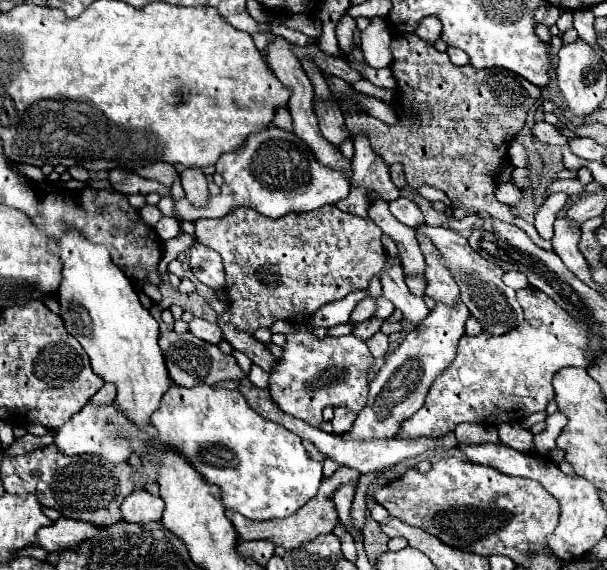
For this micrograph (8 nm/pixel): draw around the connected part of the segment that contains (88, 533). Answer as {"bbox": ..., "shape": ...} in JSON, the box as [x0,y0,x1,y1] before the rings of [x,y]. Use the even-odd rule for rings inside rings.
{"bbox":[38,518,100,552],"shape":[[[58,518],[56,524],[42,528],[38,532],[38,546],[46,548],[48,552],[60,550],[60,544],[68,544],[68,548],[78,546],[84,540],[90,540],[96,536],[100,526],[84,520],[72,520],[72,518]]]}

